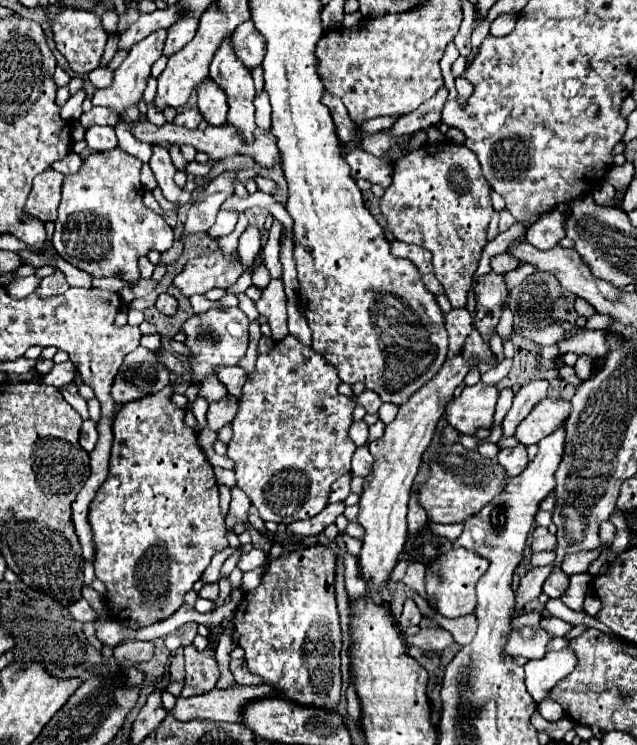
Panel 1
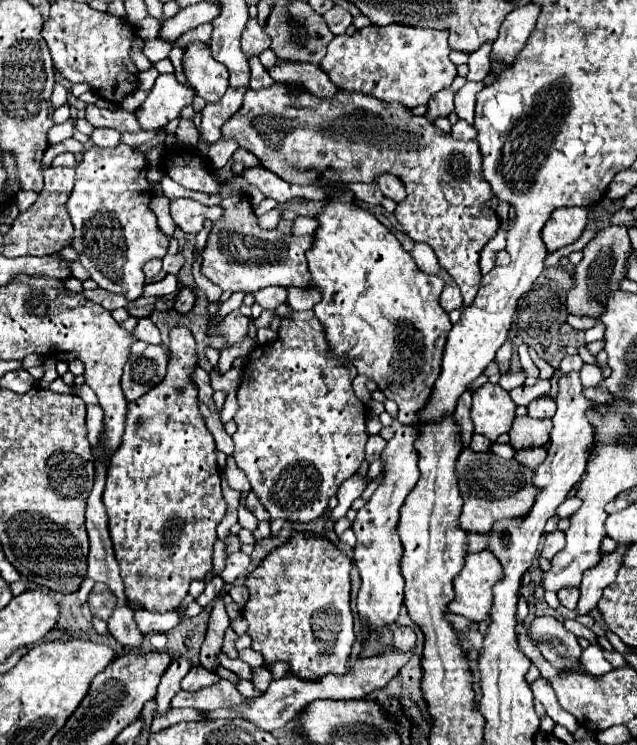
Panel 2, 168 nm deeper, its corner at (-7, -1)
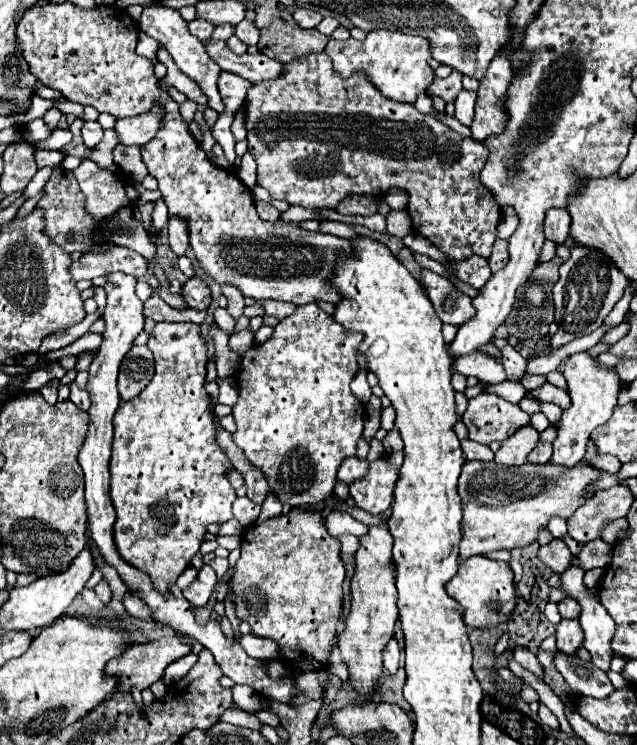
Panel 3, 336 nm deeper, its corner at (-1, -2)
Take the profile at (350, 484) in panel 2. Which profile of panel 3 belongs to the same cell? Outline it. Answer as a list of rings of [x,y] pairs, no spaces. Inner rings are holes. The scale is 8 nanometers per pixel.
[[[349,456],[349,458],[343,460],[337,478],[339,478],[341,482],[345,482],[345,484],[351,484],[353,480],[365,476],[367,468],[369,468],[369,462],[367,462],[367,460],[359,460],[357,456]]]

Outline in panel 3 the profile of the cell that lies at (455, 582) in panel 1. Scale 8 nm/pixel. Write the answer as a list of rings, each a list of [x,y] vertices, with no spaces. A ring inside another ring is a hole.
[[[473,556],[459,564],[459,572],[447,582],[447,594],[455,598],[463,608],[463,622],[469,628],[489,630],[501,622],[507,622],[517,606],[517,592],[513,584],[513,570],[507,562],[489,560],[487,556]]]

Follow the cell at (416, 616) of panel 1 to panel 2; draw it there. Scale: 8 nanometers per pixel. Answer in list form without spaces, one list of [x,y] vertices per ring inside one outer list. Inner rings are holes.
[[[395,627],[393,631],[393,645],[401,651],[407,651],[415,645],[417,641],[417,635],[415,635],[415,629],[411,627]]]

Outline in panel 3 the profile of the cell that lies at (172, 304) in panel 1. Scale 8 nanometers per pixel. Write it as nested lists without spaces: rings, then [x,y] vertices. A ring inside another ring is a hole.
[[[201,278],[187,280],[187,284],[183,286],[181,292],[183,292],[183,298],[189,304],[189,308],[207,310],[209,304],[211,304],[211,290],[209,290],[209,286]]]

